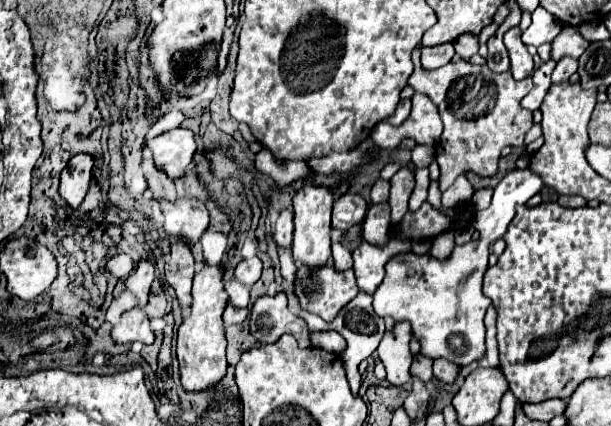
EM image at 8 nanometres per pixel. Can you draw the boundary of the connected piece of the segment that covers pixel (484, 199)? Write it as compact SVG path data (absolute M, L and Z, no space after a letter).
M491 189L477 191L477 193L473 195L473 207L475 207L475 209L487 209L489 203L491 203L491 195L493 195Z

